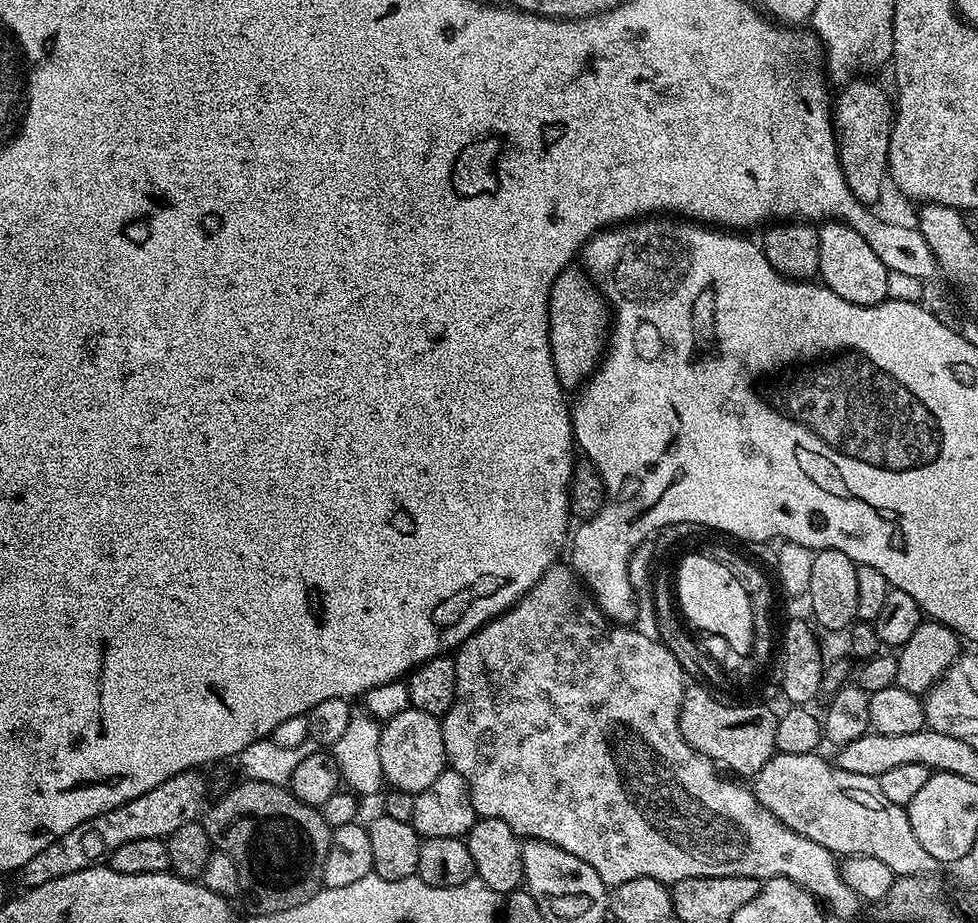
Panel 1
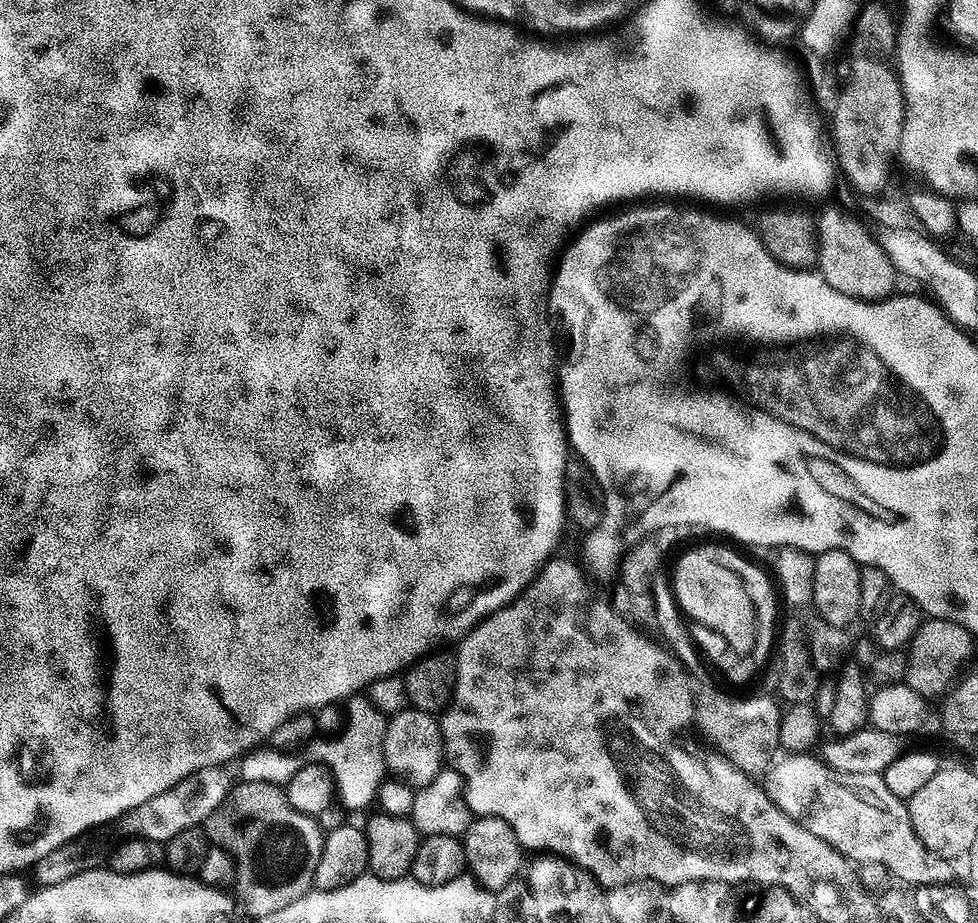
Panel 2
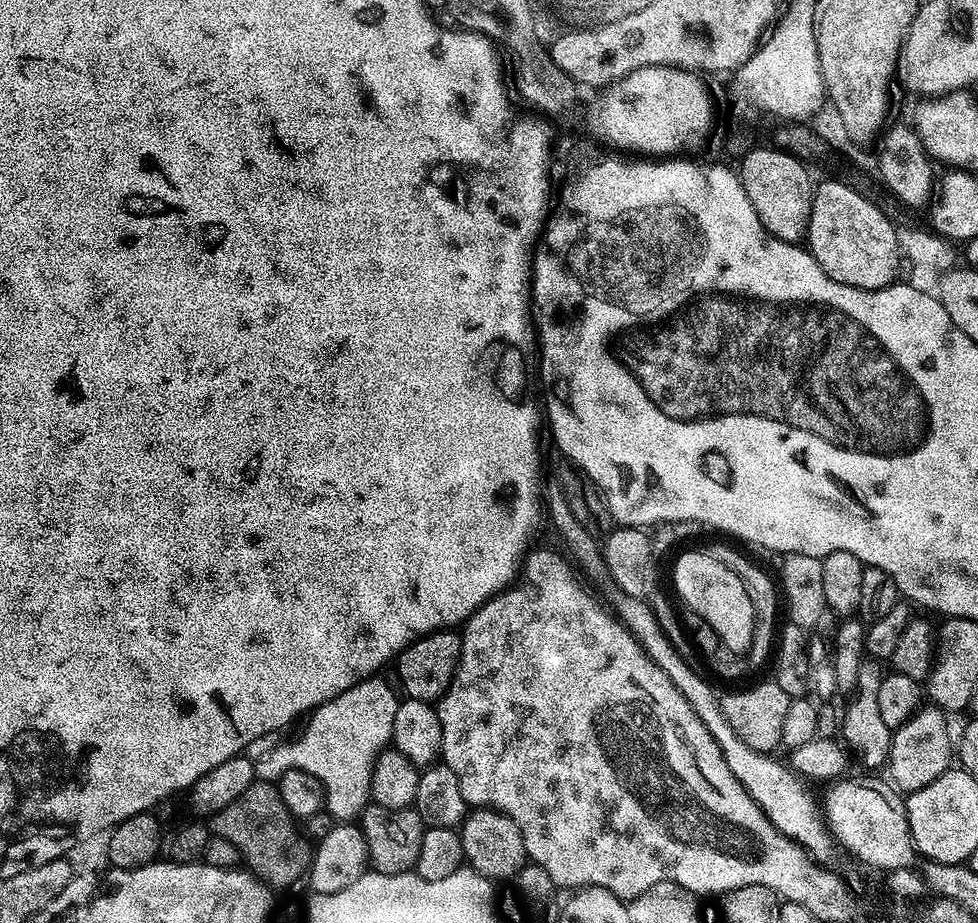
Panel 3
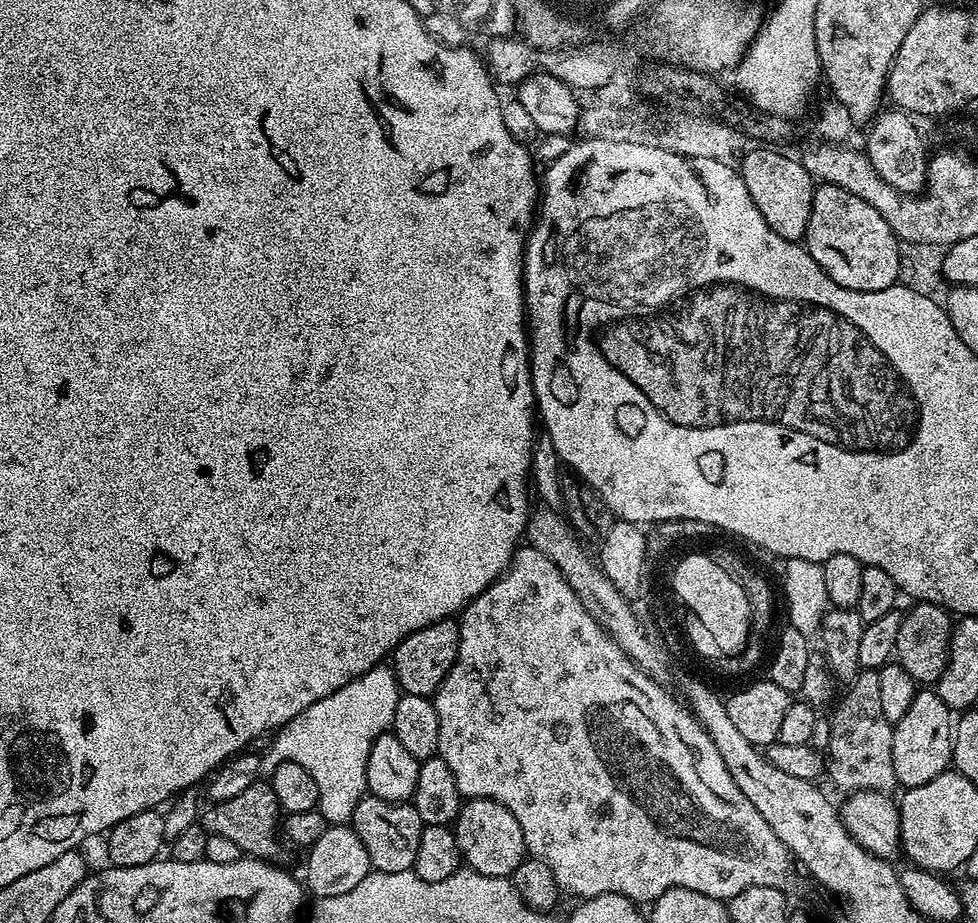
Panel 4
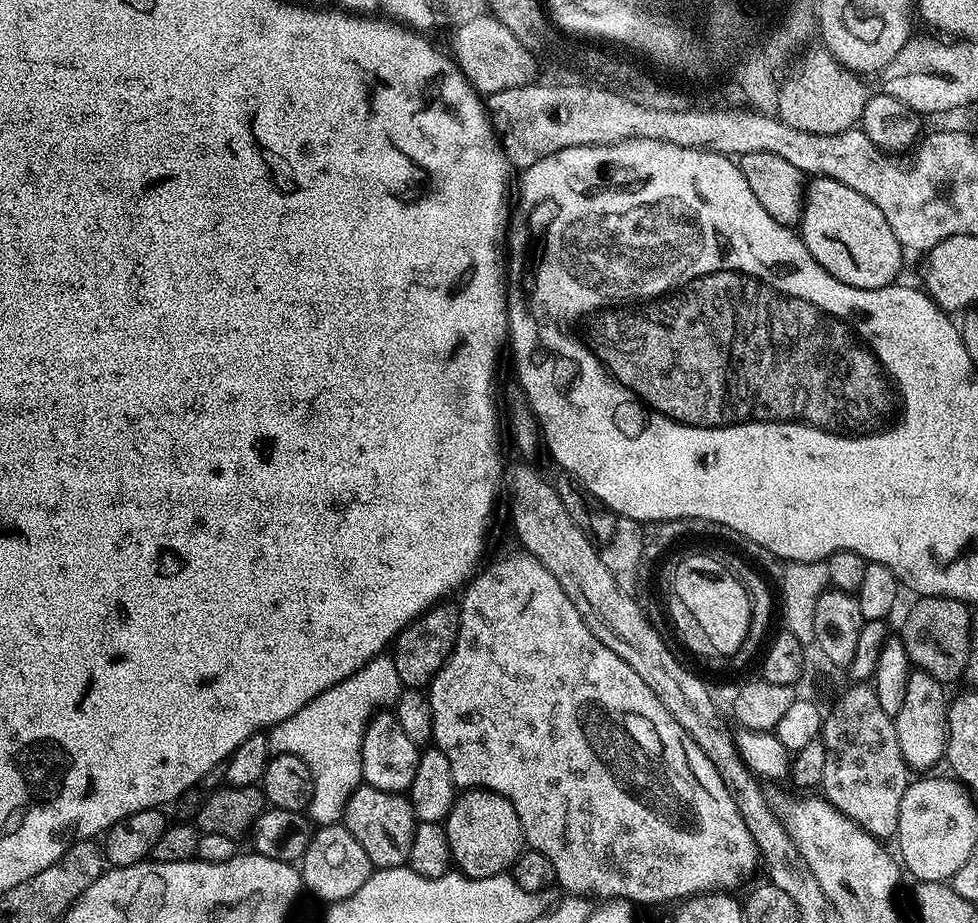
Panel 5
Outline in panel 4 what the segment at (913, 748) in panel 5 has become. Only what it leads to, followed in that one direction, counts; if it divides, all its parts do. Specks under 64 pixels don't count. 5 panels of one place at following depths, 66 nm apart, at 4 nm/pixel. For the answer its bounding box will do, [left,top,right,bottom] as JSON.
[892,691,954,789]

